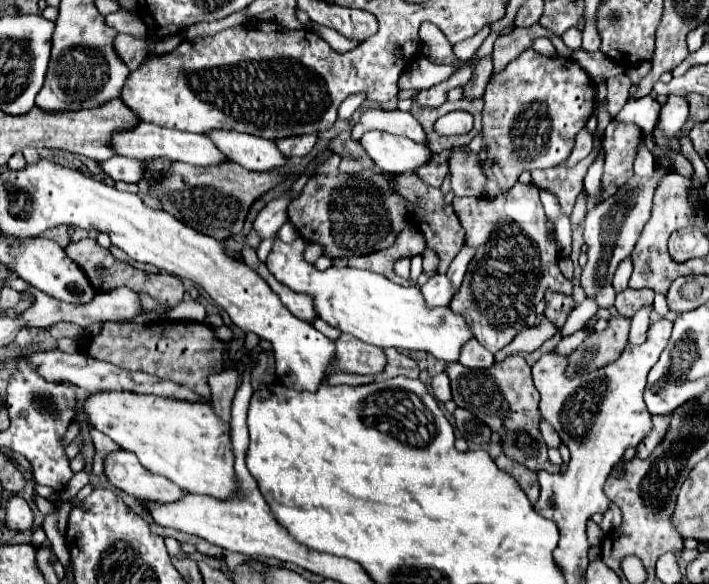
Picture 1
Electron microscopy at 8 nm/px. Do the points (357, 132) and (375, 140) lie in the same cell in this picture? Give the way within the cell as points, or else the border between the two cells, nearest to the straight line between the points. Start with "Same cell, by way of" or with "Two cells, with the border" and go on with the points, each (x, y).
Two cells, with the border (360, 140), (366, 133), (376, 130), (393, 133), (394, 135), (403, 135), (412, 139), (412, 141), (427, 145)

